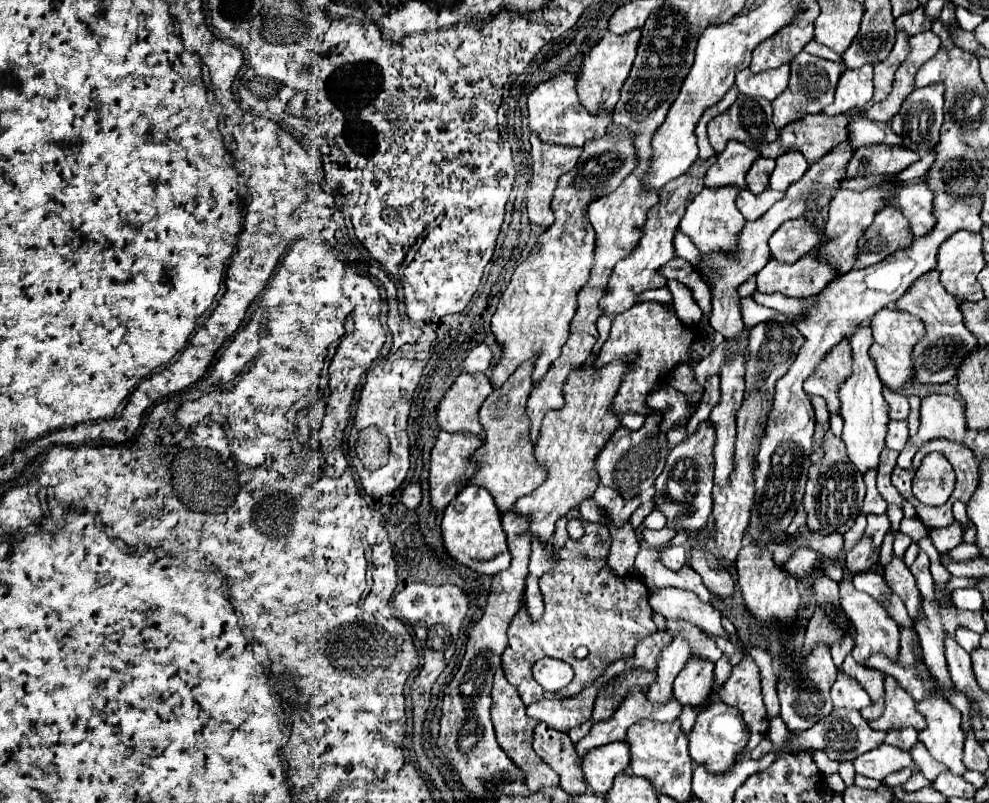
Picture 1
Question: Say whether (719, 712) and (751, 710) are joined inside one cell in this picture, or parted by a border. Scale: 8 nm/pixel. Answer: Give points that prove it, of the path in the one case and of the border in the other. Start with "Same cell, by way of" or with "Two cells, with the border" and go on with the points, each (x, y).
Two cells, with the border (716, 698), (740, 710), (741, 717), (747, 723), (749, 732), (746, 749)

